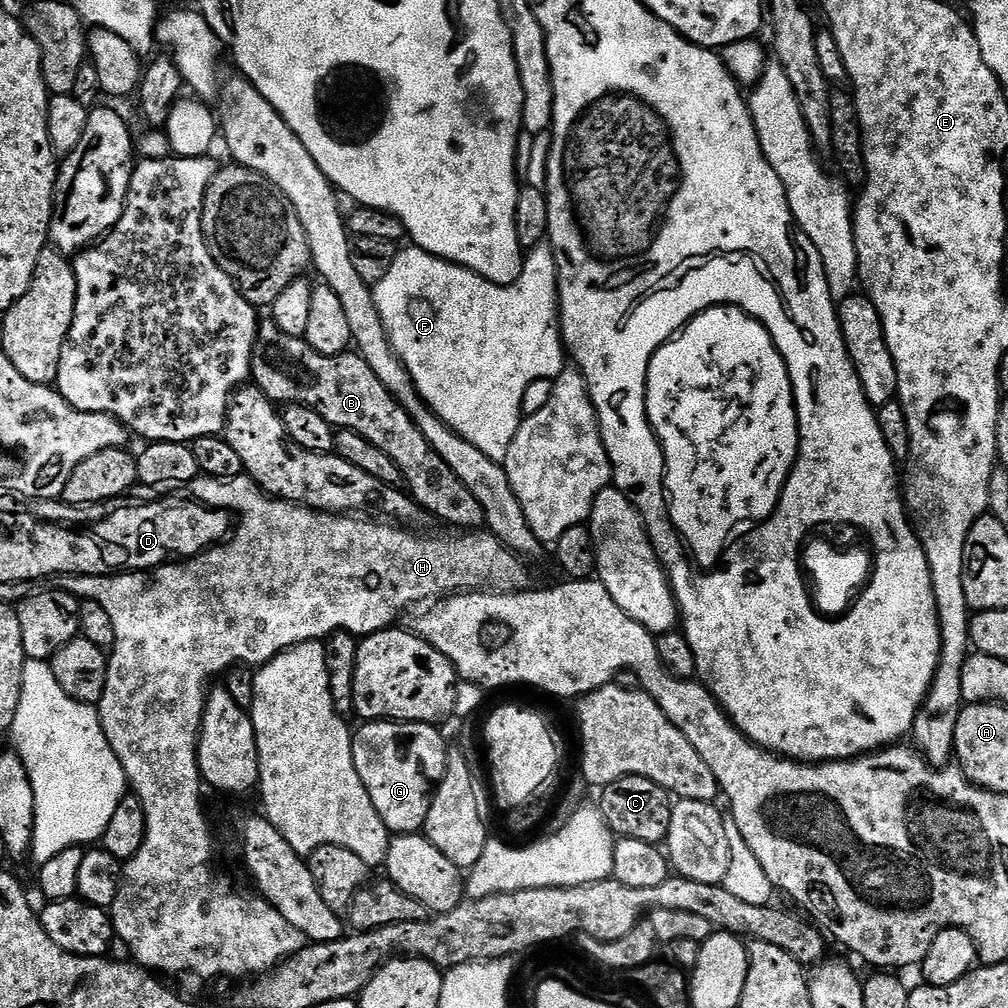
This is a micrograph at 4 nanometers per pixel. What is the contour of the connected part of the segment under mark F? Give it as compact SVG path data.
M545 242L531 249L525 255L524 269L513 284L495 284L486 278L482 278L477 272L472 272L469 268L463 268L461 264L451 264L449 260L438 258L426 250L415 246L401 247L394 258L394 266L390 266L390 274L382 278L382 282L374 285L372 293L378 306L378 314L382 314L382 322L388 331L388 337L392 343L392 348L400 356L400 361L406 366L413 384L420 391L420 396L428 403L429 409L442 422L446 422L466 442L478 446L482 454L486 454L491 460L503 462L506 454L510 450L510 442L520 429L522 413L522 398L526 394L526 386L530 382L538 382L555 378L560 375L560 371L566 367L566 349L564 339L560 336L560 291L558 290L558 270L556 269L556 254L552 251L552 245Z

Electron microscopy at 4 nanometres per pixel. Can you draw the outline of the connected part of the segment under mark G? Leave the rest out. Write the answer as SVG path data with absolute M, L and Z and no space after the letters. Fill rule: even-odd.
M370 720L359 725L352 737L354 766L362 786L378 810L378 818L392 834L416 834L430 814L432 794L448 765L449 745L439 727L430 724Z

